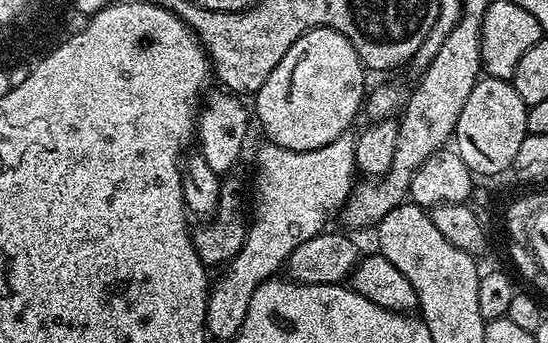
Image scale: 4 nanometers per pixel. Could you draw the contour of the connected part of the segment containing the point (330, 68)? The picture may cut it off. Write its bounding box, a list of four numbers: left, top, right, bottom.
[254,29,366,151]

